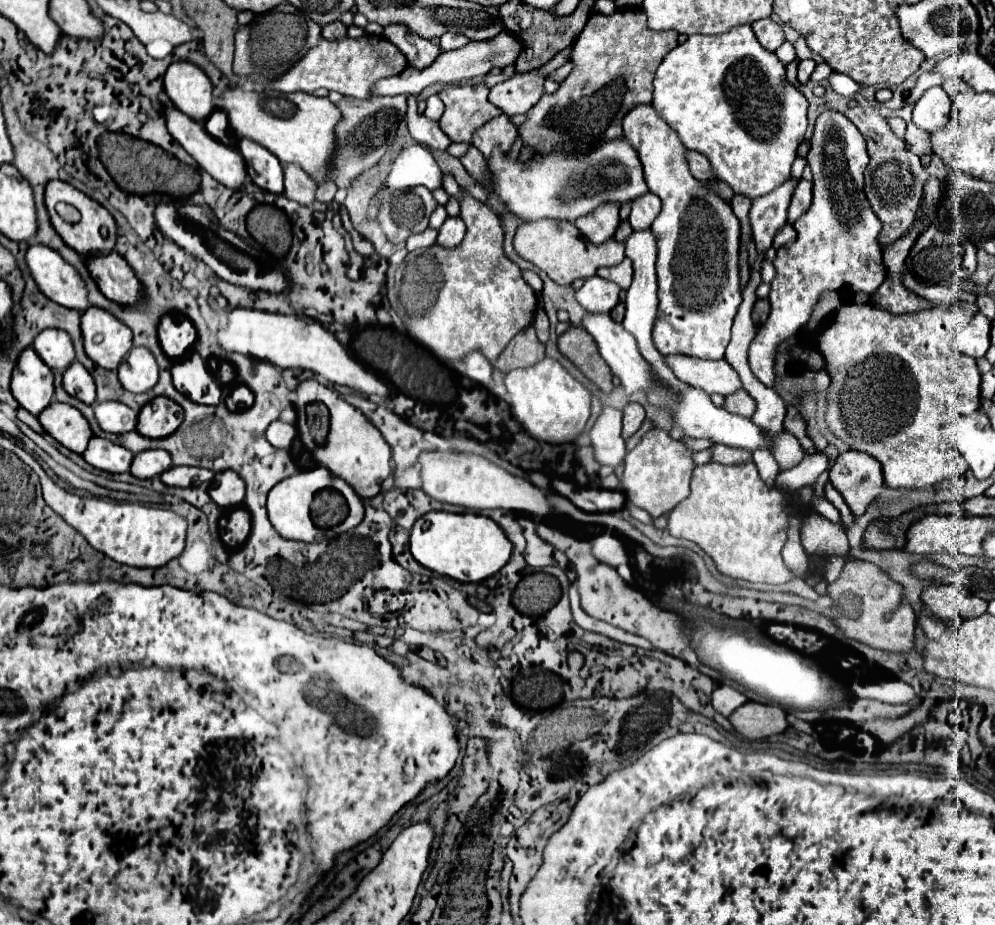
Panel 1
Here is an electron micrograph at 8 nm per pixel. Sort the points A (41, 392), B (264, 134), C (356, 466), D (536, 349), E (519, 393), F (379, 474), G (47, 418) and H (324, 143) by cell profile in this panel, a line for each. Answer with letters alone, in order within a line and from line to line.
A
B H
C F
D
E
G

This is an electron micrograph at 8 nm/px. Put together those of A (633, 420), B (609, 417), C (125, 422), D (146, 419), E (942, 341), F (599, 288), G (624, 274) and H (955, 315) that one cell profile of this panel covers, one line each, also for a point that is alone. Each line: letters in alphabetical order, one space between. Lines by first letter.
A
B
C
D
E H
F
G

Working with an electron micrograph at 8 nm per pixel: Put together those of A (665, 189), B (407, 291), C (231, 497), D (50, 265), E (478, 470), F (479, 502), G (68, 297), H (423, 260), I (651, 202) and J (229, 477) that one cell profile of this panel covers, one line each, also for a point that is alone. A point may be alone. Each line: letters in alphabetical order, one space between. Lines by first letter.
A
B H
C J
D G
E F
I

